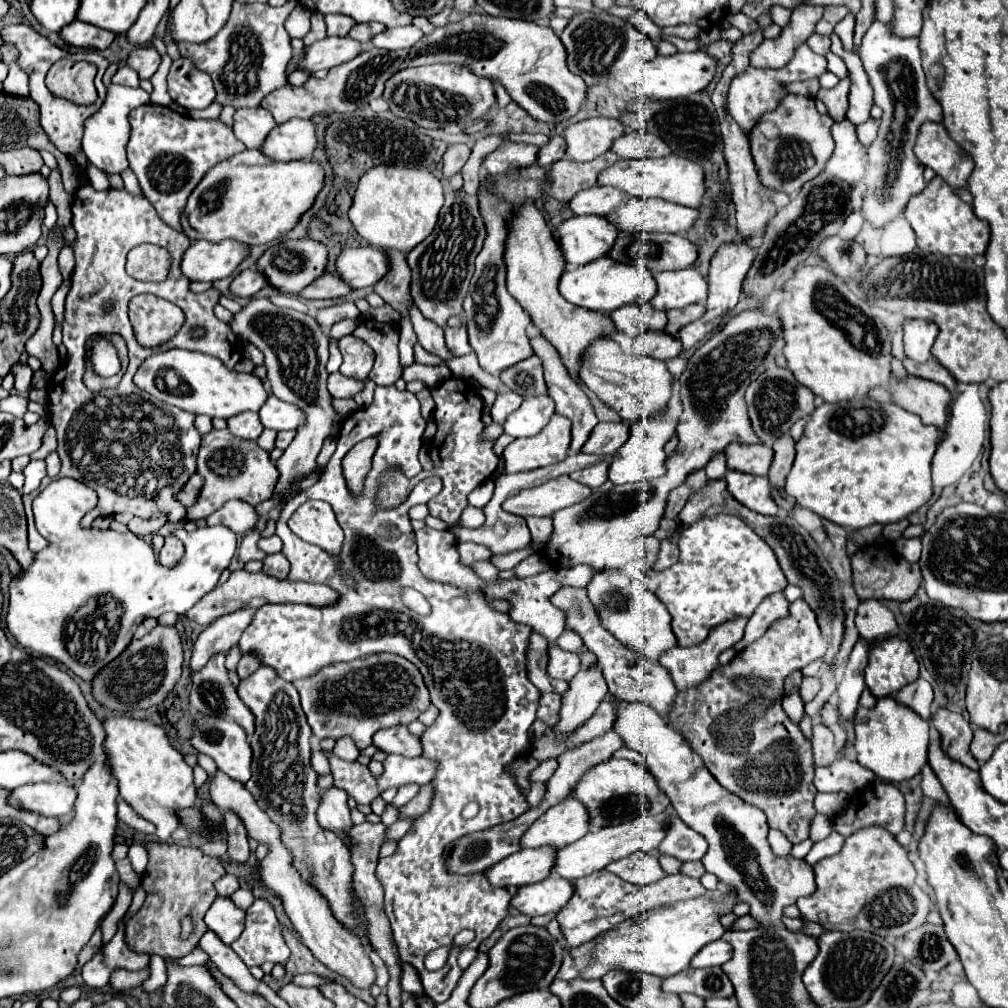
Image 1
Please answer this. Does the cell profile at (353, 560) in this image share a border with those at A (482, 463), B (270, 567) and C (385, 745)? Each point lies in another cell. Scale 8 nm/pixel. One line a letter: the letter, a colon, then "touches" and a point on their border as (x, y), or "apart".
A: touches (430, 477)
B: touches (288, 562)
C: touches (421, 746)

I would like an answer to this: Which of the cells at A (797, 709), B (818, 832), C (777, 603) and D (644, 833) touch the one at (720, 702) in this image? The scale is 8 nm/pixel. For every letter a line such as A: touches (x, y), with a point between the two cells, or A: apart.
A: touches (785, 711)
B: touches (810, 825)
C: touches (767, 628)
D: apart

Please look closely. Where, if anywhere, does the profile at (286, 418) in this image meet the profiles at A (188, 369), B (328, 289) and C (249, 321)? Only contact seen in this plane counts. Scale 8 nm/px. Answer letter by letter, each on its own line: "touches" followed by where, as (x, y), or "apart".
A: touches (264, 403)
B: apart
C: touches (294, 406)

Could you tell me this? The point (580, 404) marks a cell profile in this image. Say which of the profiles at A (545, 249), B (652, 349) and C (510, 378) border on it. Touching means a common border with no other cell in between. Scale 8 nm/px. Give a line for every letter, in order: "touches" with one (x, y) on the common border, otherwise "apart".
A: touches (559, 357)
B: apart
C: touches (542, 371)

